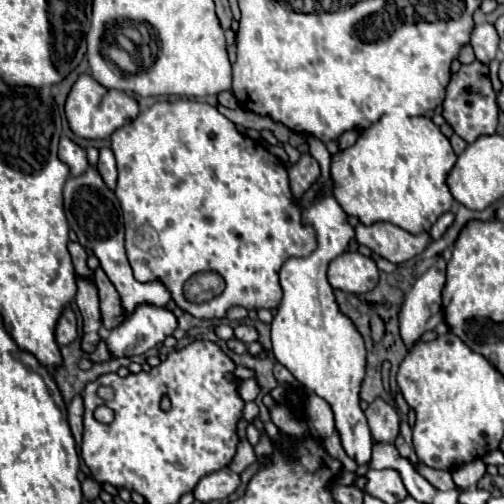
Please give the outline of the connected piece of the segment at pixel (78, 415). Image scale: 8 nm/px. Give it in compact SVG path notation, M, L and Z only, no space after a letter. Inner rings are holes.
M74 396L72 402L68 404L68 422L70 422L70 428L72 428L76 444L82 442L82 416L84 416L82 396Z

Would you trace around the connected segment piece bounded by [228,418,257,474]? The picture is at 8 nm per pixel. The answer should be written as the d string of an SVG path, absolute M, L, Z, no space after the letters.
M242 418L240 423L238 423L238 436L240 438L240 442L237 446L237 453L228 466L230 470L237 474L240 474L247 466L257 460L254 448L246 438L246 427L247 422Z

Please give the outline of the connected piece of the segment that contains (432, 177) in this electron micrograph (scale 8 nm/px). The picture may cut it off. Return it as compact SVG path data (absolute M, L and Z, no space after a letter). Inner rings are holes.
M384 116L374 126L364 130L354 146L336 154L332 158L332 180L334 196L348 216L356 216L362 224L374 224L378 220L392 222L410 234L428 232L432 224L454 206L452 192L448 190L448 174L456 164L456 154L450 140L440 132L440 128L426 116L398 120L398 116Z

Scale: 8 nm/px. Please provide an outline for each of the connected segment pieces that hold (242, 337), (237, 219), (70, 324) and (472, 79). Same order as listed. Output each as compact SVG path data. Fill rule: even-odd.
M248 324L236 326L236 328L234 328L234 336L236 336L240 342L244 342L244 344L250 344L250 342L258 340L256 328L254 328L254 326L248 326Z
M172 100L172 102L156 102L152 104L148 110L140 112L136 120L132 120L130 124L122 126L120 130L116 130L112 134L112 152L116 156L116 164L118 164L118 186L116 186L116 196L120 200L122 212L124 212L124 226L126 226L126 252L128 252L128 260L130 266L134 270L136 280L140 282L150 282L150 280L162 280L166 284L166 288L172 292L172 298L176 300L176 304L190 312L196 318L224 318L226 310L230 306L244 306L246 310L250 308L276 308L282 300L282 288L278 284L278 272L282 268L282 264L292 258L292 256L308 256L314 248L316 248L316 238L310 226L304 226L300 222L300 206L292 204L292 194L290 194L290 186L288 186L288 174L286 168L280 164L280 160L276 156L272 156L264 146L260 146L256 140L240 134L236 130L236 126L222 116L214 106L204 104L204 102L196 102L196 100ZM202 270L212 270L224 276L226 280L226 288L222 292L222 296L212 298L204 304L184 304L184 292L182 286L184 282Z
M68 306L68 308L64 308L62 316L58 318L58 324L56 324L56 342L60 346L66 346L66 344L74 342L76 336L78 336L78 330L76 330L76 314Z
M472 62L470 66L460 66L460 72L452 76L446 100L444 100L444 118L454 128L454 132L464 138L468 144L476 142L476 138L484 134L496 134L498 126L498 106L496 106L496 92L490 82L490 72L486 64Z

